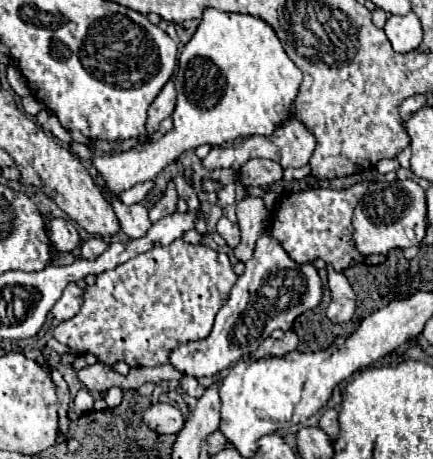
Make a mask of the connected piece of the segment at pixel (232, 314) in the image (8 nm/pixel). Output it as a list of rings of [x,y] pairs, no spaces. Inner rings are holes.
[[[263,229],[255,255],[245,263],[245,273],[237,279],[227,303],[215,317],[215,325],[203,341],[185,343],[171,353],[171,365],[193,377],[213,377],[235,361],[253,353],[275,329],[289,331],[295,317],[319,305],[323,295],[321,279],[311,263],[303,267],[291,261],[285,249]]]

